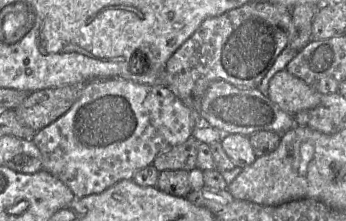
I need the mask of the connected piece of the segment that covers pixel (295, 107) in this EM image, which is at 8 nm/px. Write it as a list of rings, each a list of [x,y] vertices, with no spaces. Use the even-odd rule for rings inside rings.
[[[286,70],[277,72],[269,82],[267,96],[281,110],[294,116],[321,102],[322,94]]]

